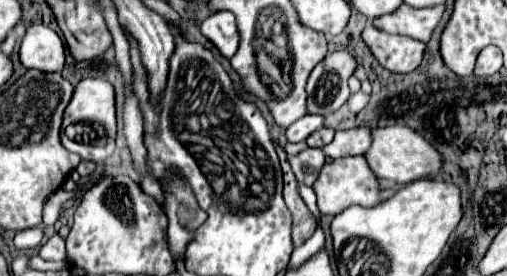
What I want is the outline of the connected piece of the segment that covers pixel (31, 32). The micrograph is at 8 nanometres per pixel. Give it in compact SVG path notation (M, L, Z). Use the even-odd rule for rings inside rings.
M42 24L28 26L20 44L20 62L24 68L60 72L64 68L64 44L60 36Z

